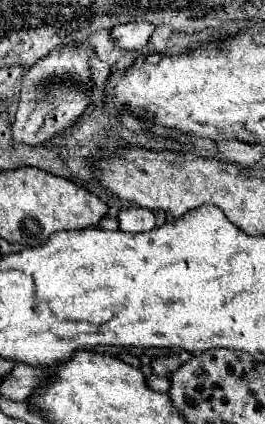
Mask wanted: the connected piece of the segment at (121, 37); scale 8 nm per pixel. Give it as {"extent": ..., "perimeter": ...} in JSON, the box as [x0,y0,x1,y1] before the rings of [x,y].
{"extent":[111,22,153,50],"perimeter":[[[131,22],[131,24],[119,24],[111,30],[111,40],[117,48],[123,50],[139,50],[143,48],[151,34],[153,34],[153,24],[149,22]]]}

